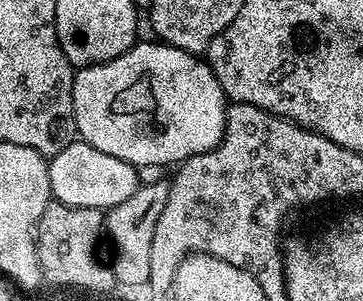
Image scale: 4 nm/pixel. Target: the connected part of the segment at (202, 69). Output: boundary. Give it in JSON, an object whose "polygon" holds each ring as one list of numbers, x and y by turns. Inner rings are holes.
{"polygon":[[158,40,152,43,139,41,124,54,106,63,77,69,72,92,77,135,86,144,95,146,96,150,128,161,137,168,144,165,176,166,189,157,214,149,223,137,228,101,209,63,198,60,197,55,171,44]]}

